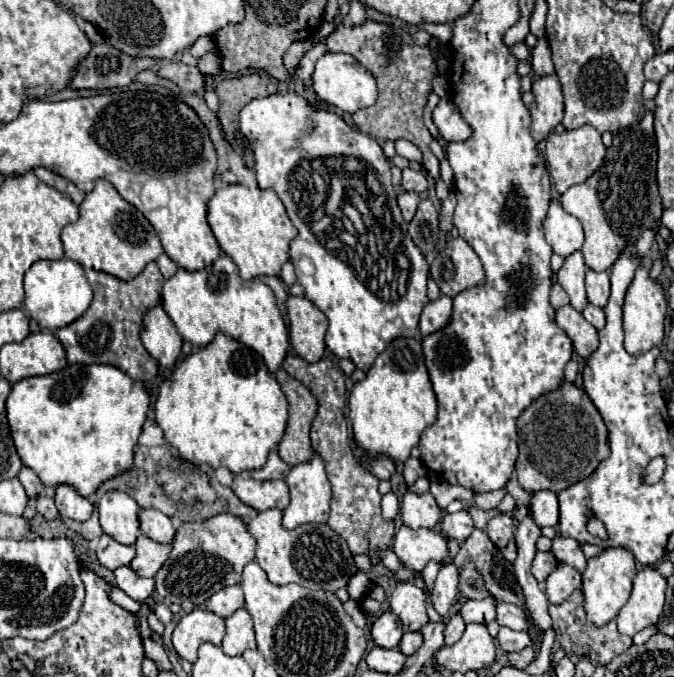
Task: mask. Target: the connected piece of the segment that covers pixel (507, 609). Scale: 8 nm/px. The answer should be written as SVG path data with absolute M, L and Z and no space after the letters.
M498 602L498 624L500 626L508 626L512 630L520 630L520 632L528 632L530 630L530 620L524 608L514 606L514 604L506 604L506 602Z

